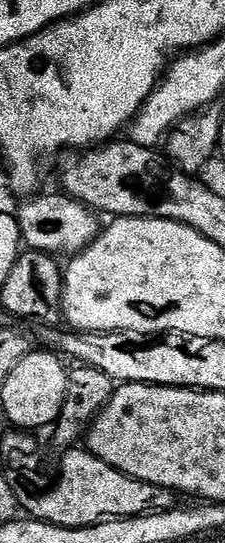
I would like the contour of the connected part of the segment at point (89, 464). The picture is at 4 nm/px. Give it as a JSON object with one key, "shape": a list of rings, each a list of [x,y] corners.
{"shape":[[[68,449],[63,452],[64,460],[60,463],[60,476],[53,487],[45,491],[20,491],[19,502],[29,507],[31,514],[48,523],[57,523],[59,527],[89,527],[106,519],[125,519],[135,515],[147,515],[149,511],[167,511],[173,506],[174,495],[167,487],[155,487],[141,479],[130,477],[114,469],[106,461],[87,449]]]}

